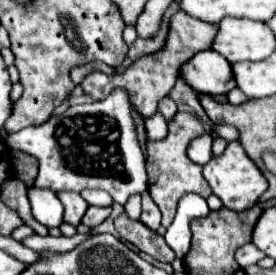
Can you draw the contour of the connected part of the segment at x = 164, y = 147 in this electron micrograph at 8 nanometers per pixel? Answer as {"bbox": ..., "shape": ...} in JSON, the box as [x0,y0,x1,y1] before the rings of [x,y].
{"bbox":[146,112,210,228],"shape":[[[178,112],[176,118],[168,124],[168,136],[160,142],[150,142],[146,140],[146,172],[148,172],[148,192],[152,196],[152,200],[158,204],[160,212],[162,212],[162,226],[168,228],[174,212],[176,212],[176,204],[178,200],[186,194],[186,192],[196,192],[202,194],[204,198],[208,198],[210,186],[206,184],[204,176],[202,176],[202,168],[198,164],[194,164],[188,156],[186,156],[186,148],[188,142],[194,136],[200,136],[204,132],[202,124],[188,112]]]}

